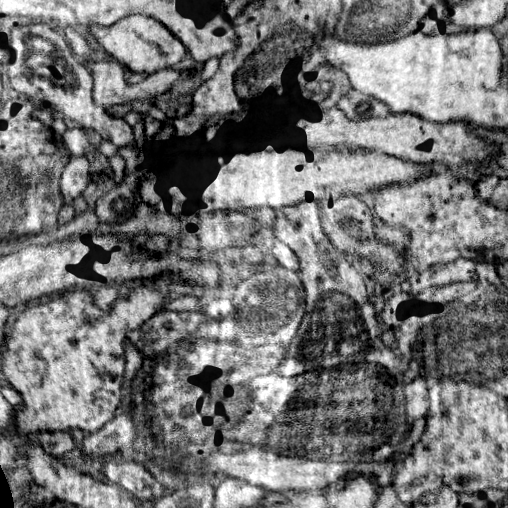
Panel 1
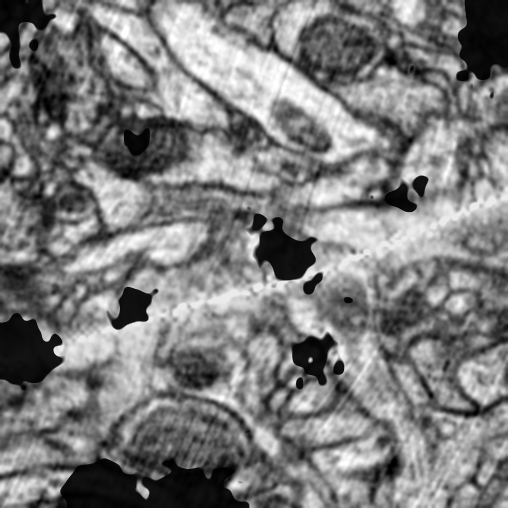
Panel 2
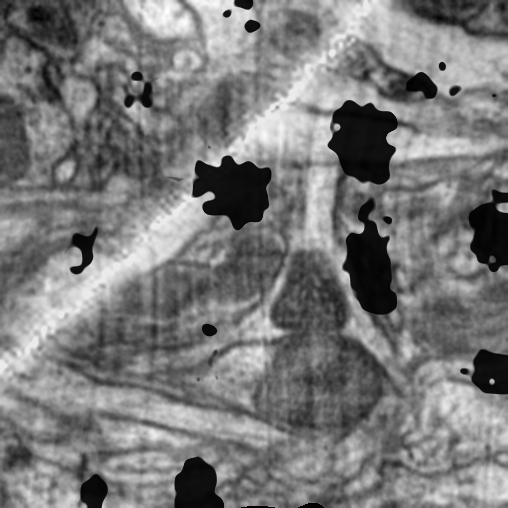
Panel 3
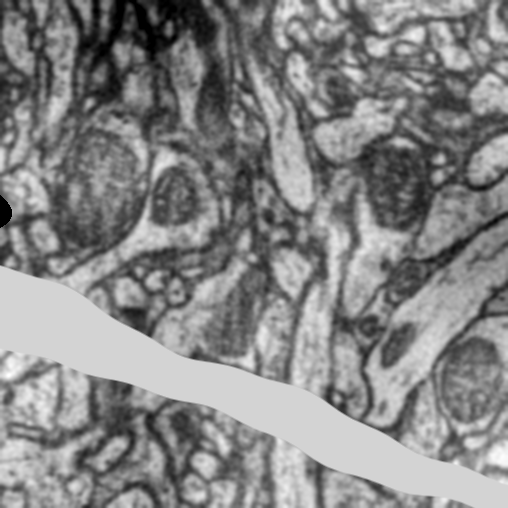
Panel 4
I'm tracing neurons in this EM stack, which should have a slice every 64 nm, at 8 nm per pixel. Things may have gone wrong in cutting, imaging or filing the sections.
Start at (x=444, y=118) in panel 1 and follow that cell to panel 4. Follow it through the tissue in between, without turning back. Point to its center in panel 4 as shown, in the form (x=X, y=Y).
(x=427, y=321)

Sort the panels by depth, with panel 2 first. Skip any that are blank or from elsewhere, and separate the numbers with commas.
2, 4, 3, 1

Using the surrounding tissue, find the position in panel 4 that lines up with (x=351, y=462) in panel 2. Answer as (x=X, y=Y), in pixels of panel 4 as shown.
(x=45, y=406)

